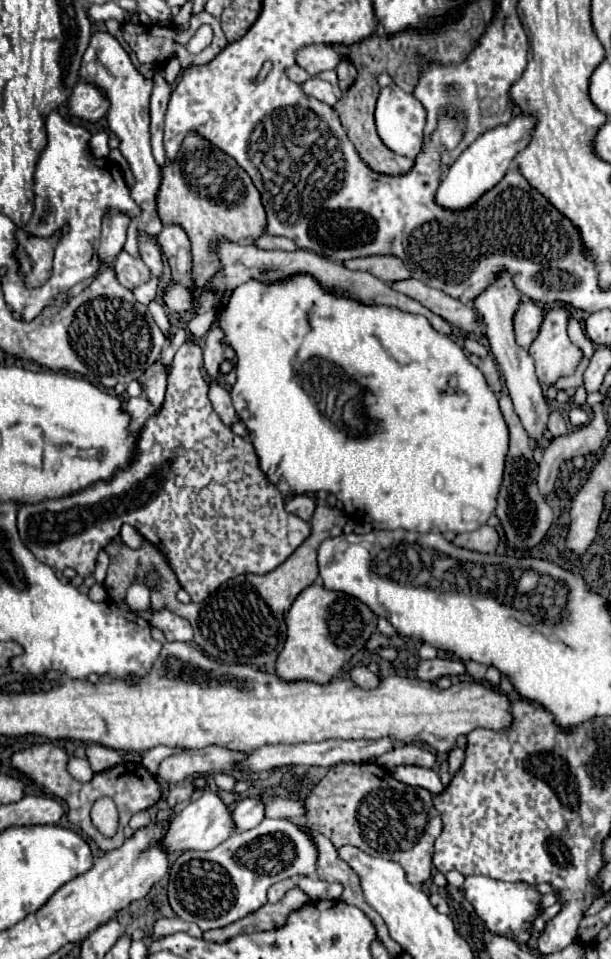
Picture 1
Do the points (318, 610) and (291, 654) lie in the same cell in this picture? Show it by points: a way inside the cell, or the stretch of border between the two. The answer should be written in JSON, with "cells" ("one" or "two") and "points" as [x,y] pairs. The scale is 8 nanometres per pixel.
{"cells":"one","points":[[309,634]]}

